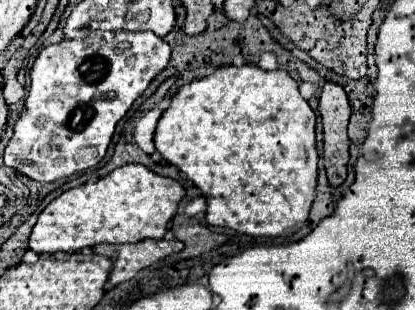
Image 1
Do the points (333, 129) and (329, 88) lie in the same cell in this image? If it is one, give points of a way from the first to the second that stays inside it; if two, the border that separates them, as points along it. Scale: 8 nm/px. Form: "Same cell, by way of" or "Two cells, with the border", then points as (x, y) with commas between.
Same cell, by way of (330, 108)

